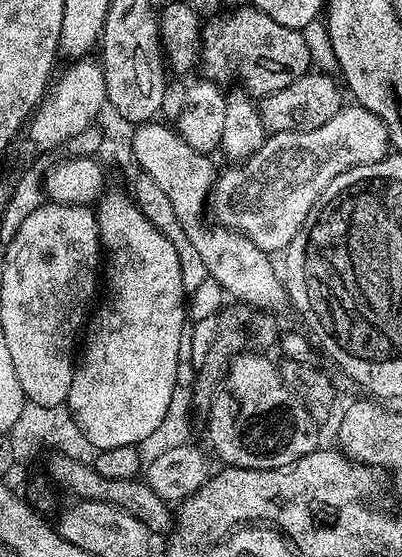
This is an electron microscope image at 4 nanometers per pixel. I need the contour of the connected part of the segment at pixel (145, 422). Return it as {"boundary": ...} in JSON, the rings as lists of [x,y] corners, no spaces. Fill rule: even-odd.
{"boundary":[[[112,191],[105,192],[95,206],[94,212],[100,232],[100,243],[103,252],[106,254],[106,268],[102,273],[102,296],[87,322],[86,328],[83,330],[82,349],[84,345],[84,354],[81,357],[79,354],[78,364],[72,374],[70,395],[66,404],[78,427],[85,433],[86,438],[94,443],[94,447],[103,451],[110,448],[126,447],[127,445],[138,446],[140,441],[146,439],[166,418],[166,411],[170,405],[170,397],[174,392],[176,376],[178,375],[178,347],[182,333],[186,328],[186,292],[183,287],[182,268],[179,263],[178,252],[175,251],[173,243],[142,213],[127,192],[126,194],[112,193]]]}

